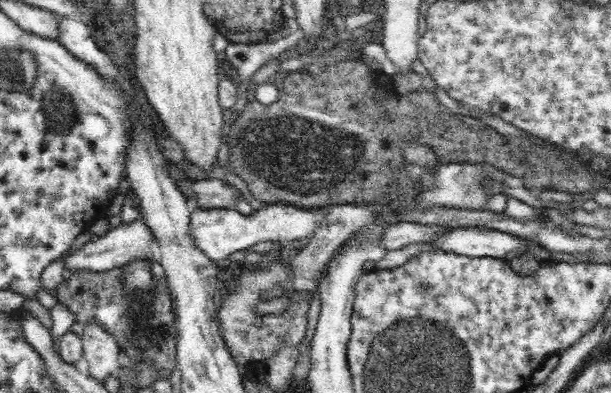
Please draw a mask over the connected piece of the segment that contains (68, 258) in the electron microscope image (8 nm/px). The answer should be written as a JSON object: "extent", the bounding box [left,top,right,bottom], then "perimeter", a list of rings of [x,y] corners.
{"extent":[61,218,156,273],"perimeter":[[[138,218],[129,225],[122,223],[116,228],[110,228],[105,235],[99,236],[95,241],[89,240],[80,249],[72,251],[69,248],[65,253],[62,253],[61,264],[63,264],[63,270],[67,269],[71,273],[80,273],[86,270],[107,272],[121,268],[127,261],[131,261],[132,257],[149,254],[151,243],[156,243],[153,234],[145,224],[145,220]]]}

